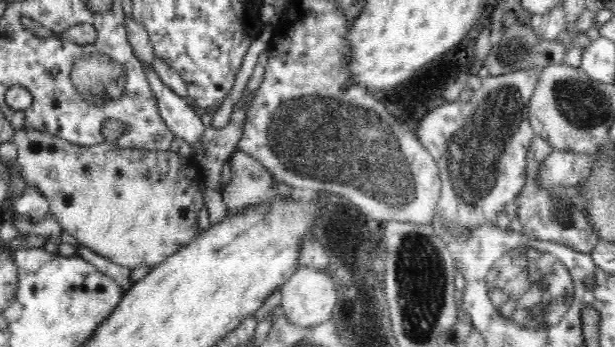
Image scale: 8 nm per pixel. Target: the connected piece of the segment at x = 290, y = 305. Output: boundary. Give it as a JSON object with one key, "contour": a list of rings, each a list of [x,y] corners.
{"contour":[[[310,266],[295,268],[294,274],[280,291],[282,296],[280,306],[283,315],[287,317],[291,324],[296,324],[301,328],[311,328],[315,324],[321,324],[329,320],[331,314],[333,314],[333,306],[339,303],[338,291],[329,272]]]}

